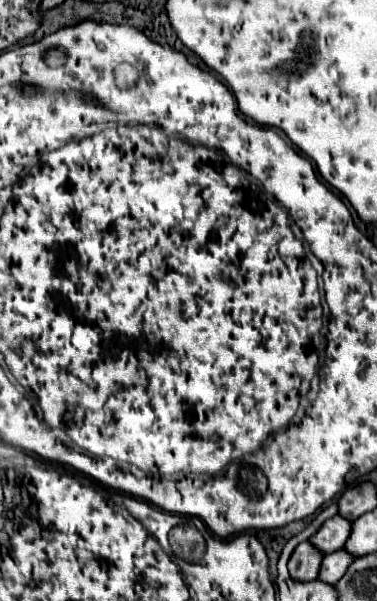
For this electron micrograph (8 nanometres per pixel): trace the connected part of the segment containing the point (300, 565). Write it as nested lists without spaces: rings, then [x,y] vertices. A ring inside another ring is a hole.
[[[306,540],[304,544],[296,546],[294,554],[288,560],[290,576],[300,582],[314,580],[320,574],[322,560],[324,560],[324,556],[320,556],[320,552],[316,552],[316,548],[312,548],[312,542]]]

